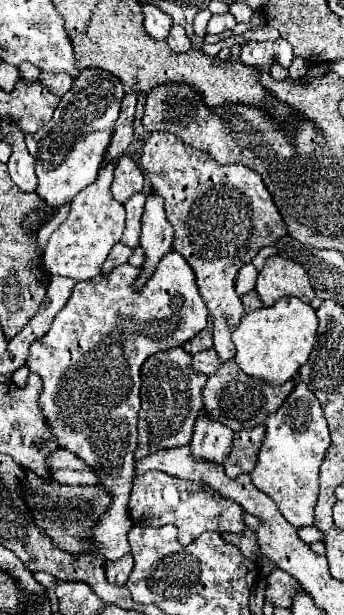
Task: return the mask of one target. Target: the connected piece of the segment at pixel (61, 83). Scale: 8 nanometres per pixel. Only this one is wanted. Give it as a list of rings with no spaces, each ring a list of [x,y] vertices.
[[[41,73],[39,75],[39,81],[41,85],[45,85],[51,93],[55,93],[55,97],[63,97],[71,85],[73,85],[73,79],[69,75],[51,75],[51,73]]]

